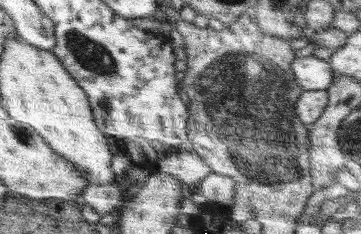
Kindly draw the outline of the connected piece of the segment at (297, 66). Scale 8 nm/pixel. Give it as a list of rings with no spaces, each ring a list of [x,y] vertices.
[[[319,57],[295,59],[290,65],[297,85],[303,90],[326,90],[332,83],[331,65]]]

